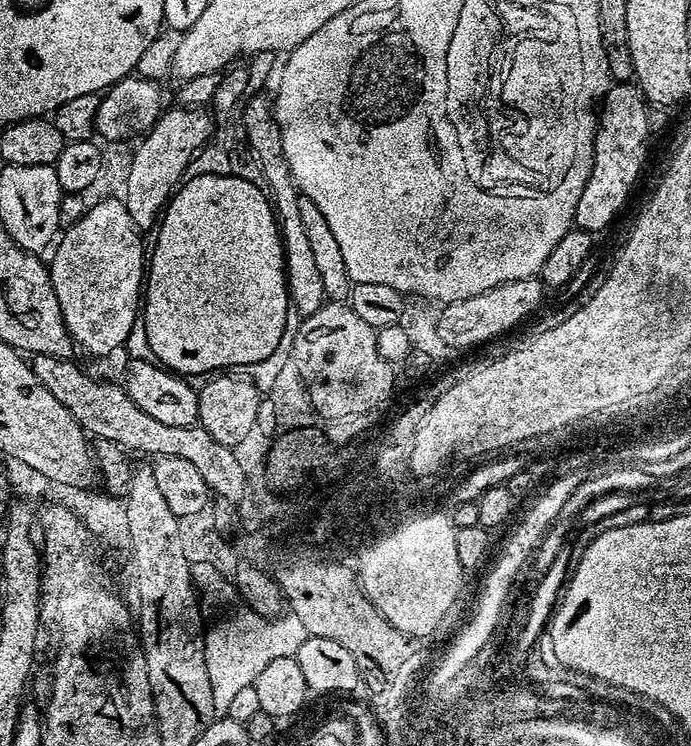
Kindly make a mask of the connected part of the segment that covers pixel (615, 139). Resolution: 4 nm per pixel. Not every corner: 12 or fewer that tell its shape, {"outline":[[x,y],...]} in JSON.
{"outline":[[632,82],[603,93],[575,227],[599,234],[648,156],[650,111]]}

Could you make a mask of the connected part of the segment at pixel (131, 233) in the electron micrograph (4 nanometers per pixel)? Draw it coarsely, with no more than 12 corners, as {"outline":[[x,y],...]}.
{"outline":[[123,199],[63,229],[50,259],[64,325],[125,347],[146,244]]}

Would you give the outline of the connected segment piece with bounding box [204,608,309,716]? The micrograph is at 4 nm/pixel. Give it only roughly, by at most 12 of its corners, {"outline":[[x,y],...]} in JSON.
{"outline":[[243,608],[210,628],[204,653],[216,714],[308,637],[291,612]]}

